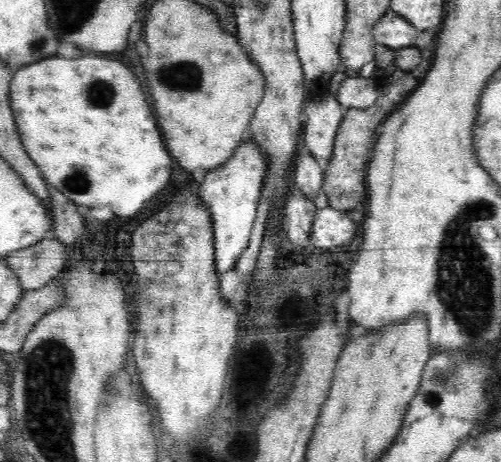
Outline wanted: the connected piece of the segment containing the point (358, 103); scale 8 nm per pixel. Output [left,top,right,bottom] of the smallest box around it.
[336,73,377,110]

